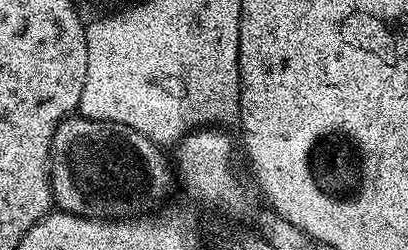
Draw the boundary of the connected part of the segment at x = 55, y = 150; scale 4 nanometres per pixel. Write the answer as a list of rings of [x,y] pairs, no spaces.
[[[73,113],[62,120],[52,138],[52,165],[50,168],[52,173],[52,202],[61,211],[68,211],[71,215],[85,215],[87,219],[128,219],[129,217],[139,217],[145,213],[155,212],[163,204],[160,202],[167,197],[168,190],[172,187],[172,179],[174,183],[173,164],[170,159],[170,164],[168,164],[167,157],[160,151],[163,150],[157,144],[151,143],[142,133],[130,131],[127,127],[117,123],[94,121],[79,113]]]

